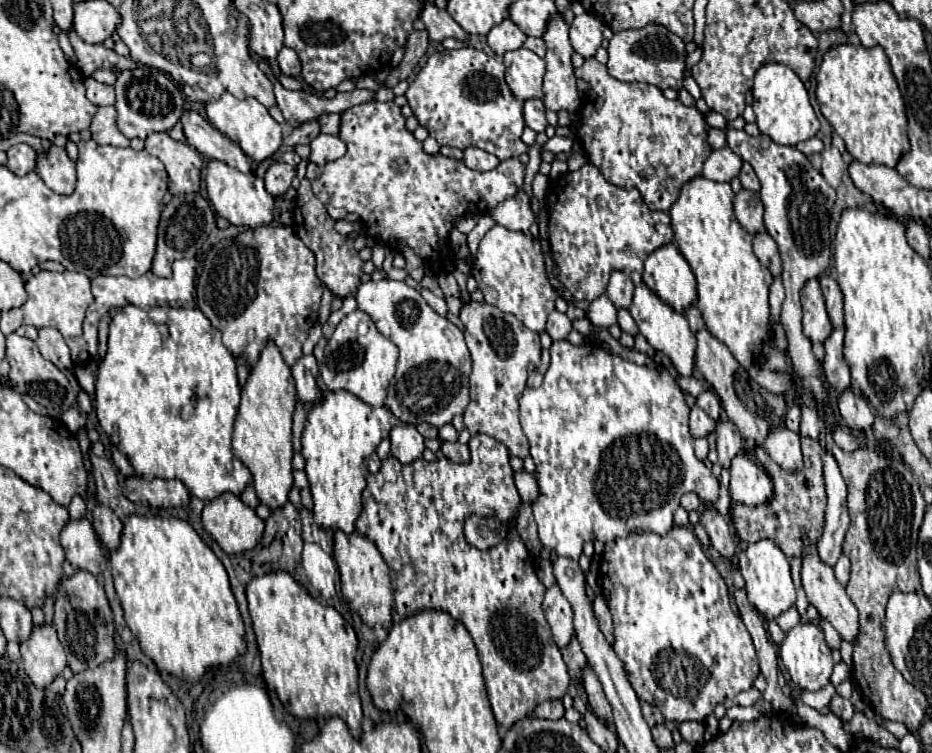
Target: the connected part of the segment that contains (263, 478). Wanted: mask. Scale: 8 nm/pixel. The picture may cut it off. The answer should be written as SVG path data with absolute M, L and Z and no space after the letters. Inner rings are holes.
M268 343L260 355L260 361L252 367L248 381L242 389L240 411L234 425L232 451L250 469L260 503L272 511L280 509L288 501L288 493L294 487L292 477L292 417L296 409L296 389L290 367L282 361L274 343Z

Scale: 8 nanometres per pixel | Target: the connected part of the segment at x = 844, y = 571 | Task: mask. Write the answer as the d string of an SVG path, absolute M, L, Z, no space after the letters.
M842 555L838 559L838 563L834 565L834 575L836 579L840 581L840 585L846 585L848 583L848 575L850 575L850 559L846 555Z

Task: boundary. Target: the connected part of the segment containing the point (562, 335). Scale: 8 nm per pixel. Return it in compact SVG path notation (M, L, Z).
M552 311L550 317L548 317L546 331L548 331L548 335L550 335L554 341L566 339L568 333L572 331L572 321L570 321L564 313L560 313L560 311Z

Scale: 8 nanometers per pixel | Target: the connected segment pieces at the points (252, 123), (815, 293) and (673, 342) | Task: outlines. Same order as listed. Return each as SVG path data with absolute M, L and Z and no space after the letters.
M222 95L220 101L206 103L206 115L208 115L208 121L220 133L224 133L228 139L232 139L234 143L238 143L240 149L254 163L260 163L266 157L274 155L280 149L280 145L282 145L282 129L280 129L280 125L270 117L268 109L258 99L254 99L254 97L238 99L234 95Z
M810 279L804 283L802 291L800 291L800 301L802 301L802 329L804 335L816 343L824 343L828 339L828 335L832 333L832 325L826 313L826 305L824 305L824 297L820 291L820 283L818 279Z
M638 285L634 291L634 301L630 305L630 315L636 321L640 333L646 337L646 341L656 349L662 351L672 365L676 367L676 371L682 377L692 375L692 367L694 367L694 351L696 351L696 337L690 333L688 321L682 313L674 311L672 307L668 307L656 293L652 293L646 285Z

